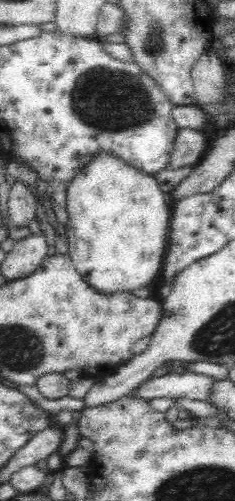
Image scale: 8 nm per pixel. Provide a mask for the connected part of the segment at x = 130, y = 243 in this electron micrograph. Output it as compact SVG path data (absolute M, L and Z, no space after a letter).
M104 154L87 163L66 187L68 256L85 284L101 295L133 294L155 285L161 279L171 217L166 194L155 176L137 171L119 158Z

